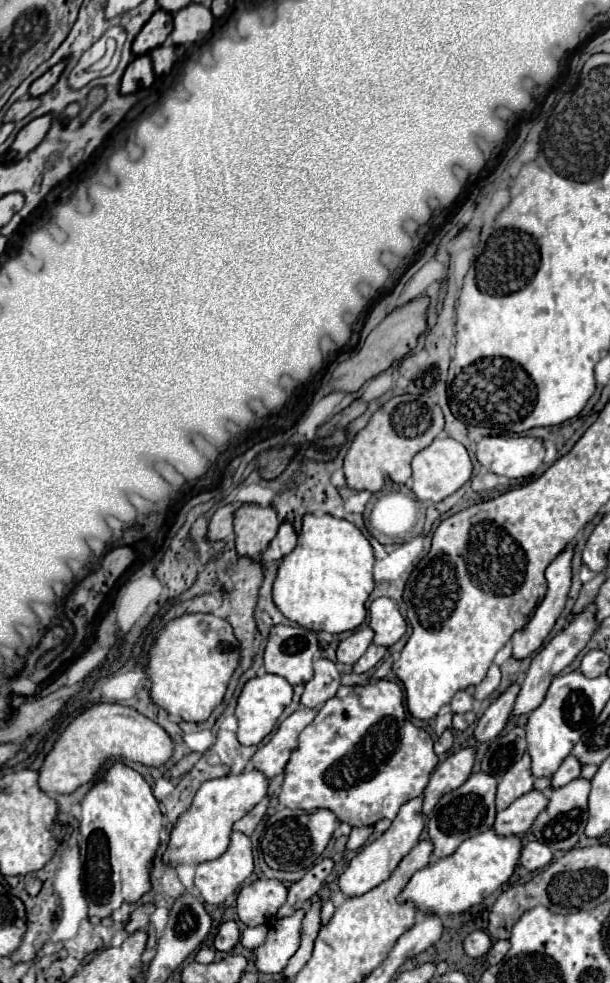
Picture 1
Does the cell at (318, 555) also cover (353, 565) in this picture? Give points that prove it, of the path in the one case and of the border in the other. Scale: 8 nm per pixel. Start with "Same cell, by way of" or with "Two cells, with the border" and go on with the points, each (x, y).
Same cell, by way of (336, 567)

